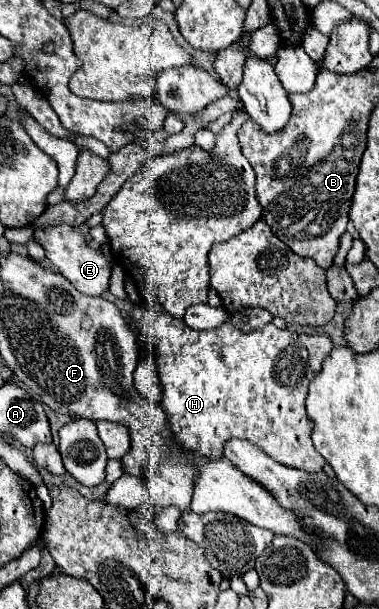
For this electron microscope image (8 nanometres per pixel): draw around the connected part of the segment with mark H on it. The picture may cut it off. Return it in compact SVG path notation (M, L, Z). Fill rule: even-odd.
M134 303L128 315L148 343L150 351L154 351L152 357L162 387L160 407L166 413L172 439L184 453L192 453L194 457L196 451L202 457L222 457L226 441L246 439L286 467L310 473L322 471L326 461L312 445L312 423L308 421L304 401L312 377L320 371L324 357L328 357L332 351L332 339L326 333L296 335L288 329L278 329L274 323L268 323L258 331L244 333L232 327L228 321L210 331L196 331L188 327L184 319L176 319L164 311L142 307L138 303Z

